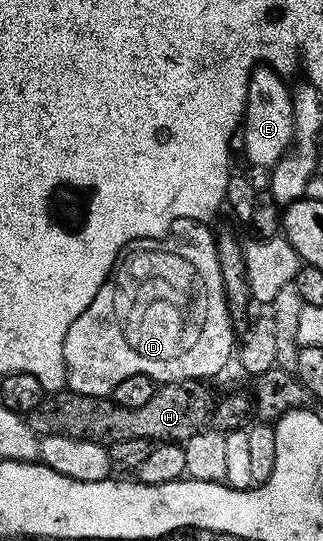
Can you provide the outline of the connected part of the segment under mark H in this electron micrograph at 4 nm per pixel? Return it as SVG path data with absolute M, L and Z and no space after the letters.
M186 378L182 382L167 382L159 385L155 389L152 400L148 400L148 404L143 404L141 408L124 408L120 404L116 404L113 397L110 396L104 398L84 396L69 388L63 388L51 393L39 406L32 408L32 412L25 415L25 419L32 428L32 432L36 432L42 438L64 436L76 440L88 440L107 448L120 440L144 440L145 438L149 438L154 444L163 442L184 444L192 436L196 436L211 425L216 405L216 394L213 394L206 386L209 385L197 378Z

